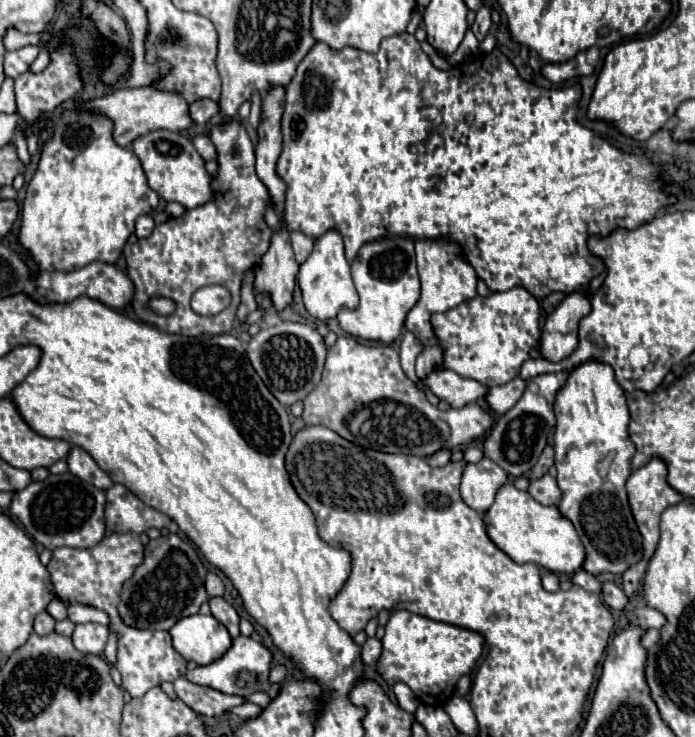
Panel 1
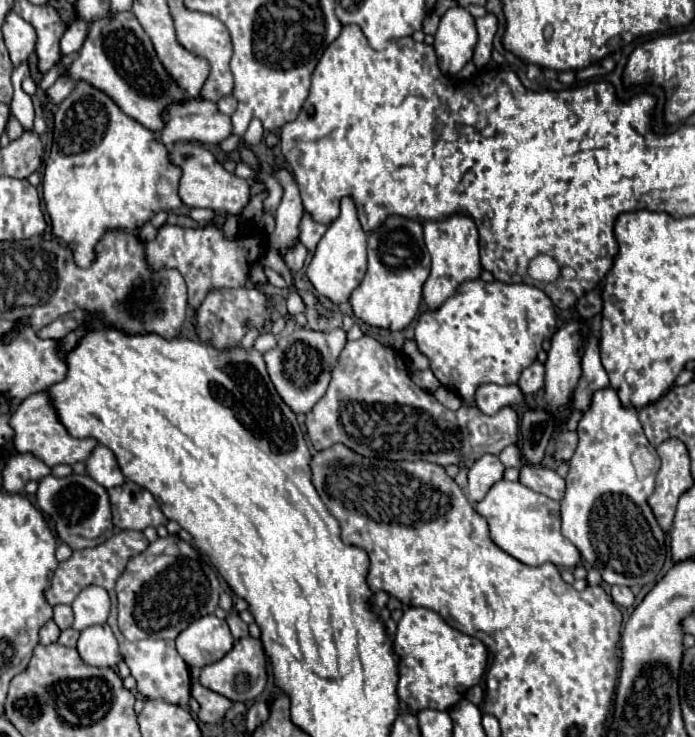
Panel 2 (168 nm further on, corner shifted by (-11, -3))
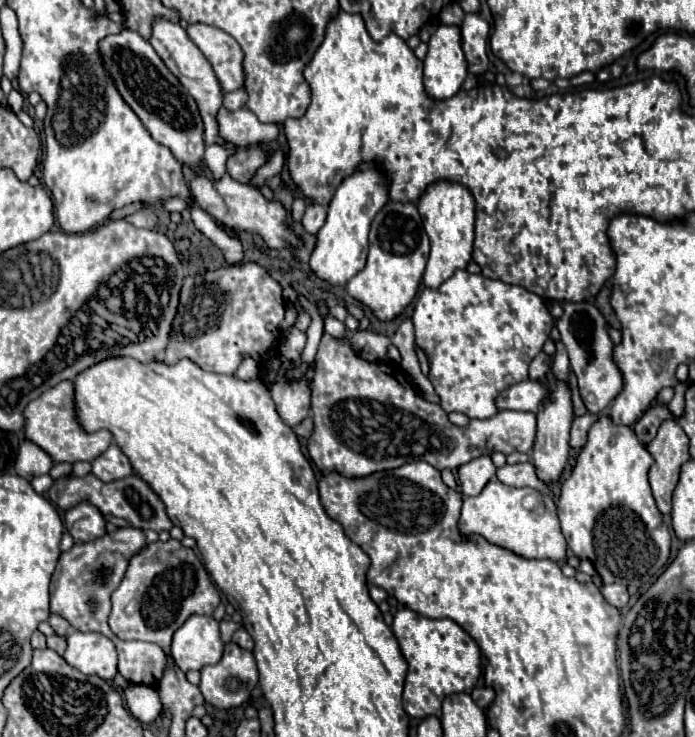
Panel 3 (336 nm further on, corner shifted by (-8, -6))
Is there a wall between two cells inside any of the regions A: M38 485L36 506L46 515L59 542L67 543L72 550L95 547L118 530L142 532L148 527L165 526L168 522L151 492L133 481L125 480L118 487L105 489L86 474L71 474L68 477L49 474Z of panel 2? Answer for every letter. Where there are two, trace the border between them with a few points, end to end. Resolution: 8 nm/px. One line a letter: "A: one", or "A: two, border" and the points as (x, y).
A: two, border (107, 489), (111, 522), (115, 530)

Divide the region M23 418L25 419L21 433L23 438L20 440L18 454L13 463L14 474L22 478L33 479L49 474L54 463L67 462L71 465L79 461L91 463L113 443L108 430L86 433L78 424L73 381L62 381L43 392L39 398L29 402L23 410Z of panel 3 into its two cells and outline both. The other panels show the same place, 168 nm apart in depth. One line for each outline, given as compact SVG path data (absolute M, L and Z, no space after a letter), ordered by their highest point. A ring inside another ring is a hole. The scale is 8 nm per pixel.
M62 381L43 392L39 398L29 402L23 410L23 418L25 419L21 433L23 438L42 448L54 463L67 462L71 465L79 461L91 463L113 443L112 435L108 430L86 433L78 424L73 381Z
M22 438L19 450L13 463L13 472L22 478L33 479L43 474L49 474L54 461L36 444Z

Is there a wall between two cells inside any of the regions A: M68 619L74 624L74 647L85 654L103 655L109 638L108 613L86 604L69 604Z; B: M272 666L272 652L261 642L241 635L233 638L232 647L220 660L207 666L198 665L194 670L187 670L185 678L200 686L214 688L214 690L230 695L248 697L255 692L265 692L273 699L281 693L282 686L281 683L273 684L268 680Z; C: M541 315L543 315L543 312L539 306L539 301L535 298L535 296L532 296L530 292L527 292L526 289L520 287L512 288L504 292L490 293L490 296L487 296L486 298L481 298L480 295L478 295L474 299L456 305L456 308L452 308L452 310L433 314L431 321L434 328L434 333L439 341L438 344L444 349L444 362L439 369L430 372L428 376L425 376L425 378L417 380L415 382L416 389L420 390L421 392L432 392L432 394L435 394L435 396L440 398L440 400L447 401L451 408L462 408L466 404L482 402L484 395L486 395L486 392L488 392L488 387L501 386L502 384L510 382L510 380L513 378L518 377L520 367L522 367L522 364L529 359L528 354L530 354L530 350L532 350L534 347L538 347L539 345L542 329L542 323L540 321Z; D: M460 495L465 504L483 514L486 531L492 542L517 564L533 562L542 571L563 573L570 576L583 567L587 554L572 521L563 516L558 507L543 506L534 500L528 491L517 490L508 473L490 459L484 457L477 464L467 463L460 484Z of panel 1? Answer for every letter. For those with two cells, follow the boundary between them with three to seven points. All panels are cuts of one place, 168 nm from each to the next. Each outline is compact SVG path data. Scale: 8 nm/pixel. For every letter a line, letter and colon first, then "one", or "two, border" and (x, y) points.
A: two, border (77, 624), (89, 621), (108, 627)
B: one
C: two, border (442, 366), (452, 369), (461, 377), (475, 379), (487, 387)
D: two, border (510, 481), (495, 494), (493, 502), (485, 514)

